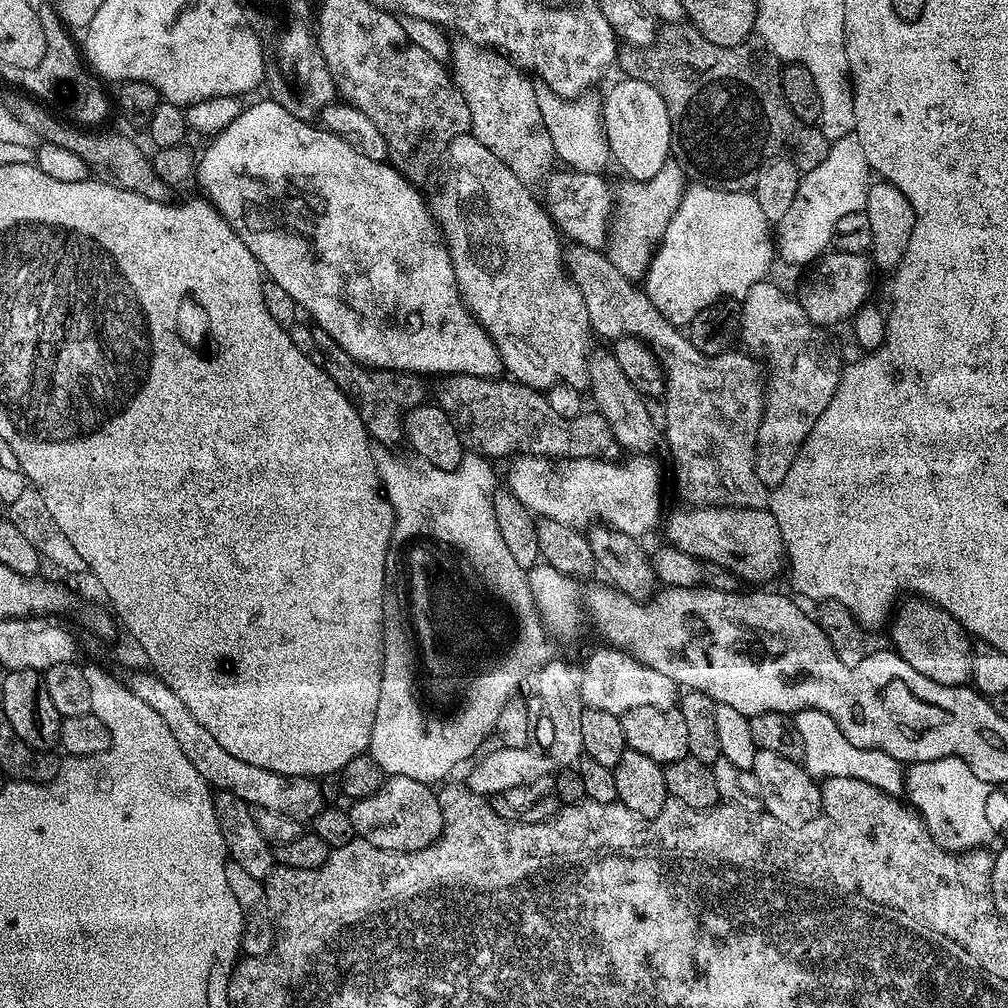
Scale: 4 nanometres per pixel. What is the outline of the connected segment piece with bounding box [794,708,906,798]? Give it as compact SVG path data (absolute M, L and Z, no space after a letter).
M807 708L795 713L794 719L798 726L798 734L802 734L804 769L811 776L815 776L817 781L823 782L830 778L858 778L862 782L870 782L870 786L878 786L878 790L882 790L887 796L903 797L901 795L904 792L906 768L899 760L890 758L890 754L877 748L859 748L846 742L834 718L830 718L822 710Z

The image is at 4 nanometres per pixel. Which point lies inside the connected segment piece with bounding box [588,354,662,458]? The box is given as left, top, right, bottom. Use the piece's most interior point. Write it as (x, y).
(627, 411)

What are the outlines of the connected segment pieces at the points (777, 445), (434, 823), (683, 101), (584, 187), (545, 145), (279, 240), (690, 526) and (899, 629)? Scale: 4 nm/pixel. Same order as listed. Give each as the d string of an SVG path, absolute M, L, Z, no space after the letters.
M768 278L758 281L748 291L748 295L743 297L742 328L756 339L755 351L765 361L800 364L800 376L796 372L784 372L773 380L771 377L766 392L768 401L756 439L756 471L765 484L775 486L791 472L794 458L810 434L818 414L830 406L830 398L834 398L838 390L842 359L827 336L829 333L807 317L799 299L795 295L787 296L778 285L770 281Z
M387 777L384 785L370 794L370 798L355 801L347 811L357 837L387 852L417 852L429 848L444 830L436 792L414 778Z
M668 26L659 33L658 46L649 46L647 48L624 46L618 52L618 68L624 71L621 73L625 77L640 79L642 82L654 86L654 90L658 90L658 94L662 94L662 102L666 102L666 110L670 114L670 126L672 127L672 139L674 143L671 155L674 157L676 163L683 168L685 177L689 181L705 184L723 192L746 192L755 189L758 182L758 170L763 164L768 163L769 160L792 160L801 173L806 173L823 162L830 143L817 125L802 122L794 114L794 110L790 110L790 106L782 94L782 82L780 81L781 61L777 60L767 48L763 46L751 48L750 45L751 43L745 42L738 46L714 46L714 42L706 42L706 38L702 38L702 34L696 28L691 26Z
M556 170L547 177L547 208L559 231L581 248L603 249L609 243L610 225L614 220L614 192L608 189L599 172Z
M474 46L463 47L457 47L454 52L454 79L462 90L462 98L466 98L466 106L470 106L471 135L476 136L478 142L494 154L494 158L506 162L518 179L525 182L543 181L553 171L557 159L554 142L550 142L550 134L542 122L542 110L538 110L537 85L509 61L498 57L500 60L494 57L497 55Z
M263 98L257 104L252 104L249 108L247 105L240 111L238 118L234 118L234 122L226 126L226 130L207 141L208 149L198 156L198 176L200 172L200 182L206 192L204 194L220 211L222 218L226 218L234 234L238 234L238 238L246 242L250 254L254 254L260 264L263 275L287 288L290 295L296 298L297 309L304 311L305 308L313 316L312 320L318 322L322 330L326 330L326 333L334 338L350 359L357 360L369 368L400 369L415 374L429 372L432 376L444 372L445 377L473 376L487 380L503 377L505 371L502 354L498 354L498 346L494 346L490 334L486 334L482 325L472 317L471 310L460 297L454 278L452 255L444 241L444 233L440 231L432 209L426 203L426 196L424 200L423 194L419 192L421 189L411 184L391 163L377 163L366 158L364 153L343 137L336 136L323 126L315 126L315 123L298 119L294 113L284 110L272 99Z
M683 507L674 509L669 516L667 513L662 520L671 547L690 554L695 560L717 564L744 580L753 580L756 586L782 572L786 557L775 512L768 508Z
M923 598L908 599L912 600L902 601L897 608L895 605L894 611L891 613L891 647L903 660L910 662L910 666L914 666L914 670L918 670L918 674L926 674L926 678L934 678L934 682L946 686L967 685L972 675L972 640L969 633L965 632L964 627L949 612L942 610L937 604L933 604L931 600Z

